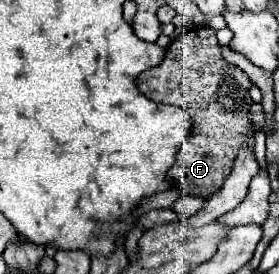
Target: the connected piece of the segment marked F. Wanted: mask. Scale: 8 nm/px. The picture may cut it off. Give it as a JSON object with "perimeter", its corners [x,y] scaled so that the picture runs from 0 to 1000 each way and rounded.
{"perimeter":[[[720,95],[720,102],[692,102],[692,109],[663,117],[656,139],[627,146],[599,175],[591,212],[563,248],[541,248],[491,285],[491,314],[534,365],[577,372],[577,380],[620,380],[620,387],[642,387],[663,409],[677,409],[685,489],[656,518],[649,547],[634,555],[627,606],[599,628],[613,642],[606,650],[613,686],[642,693],[649,715],[713,715],[713,723],[742,723],[749,708],[785,693],[799,657],[821,642],[821,620],[835,606],[835,584],[842,584],[864,526],[878,526],[878,511],[892,511],[892,467],[907,467],[907,445],[892,431],[892,394],[907,372],[892,350],[900,292],[885,285],[885,270],[871,255],[857,255],[849,241],[814,234],[799,219],[763,102]]]}

